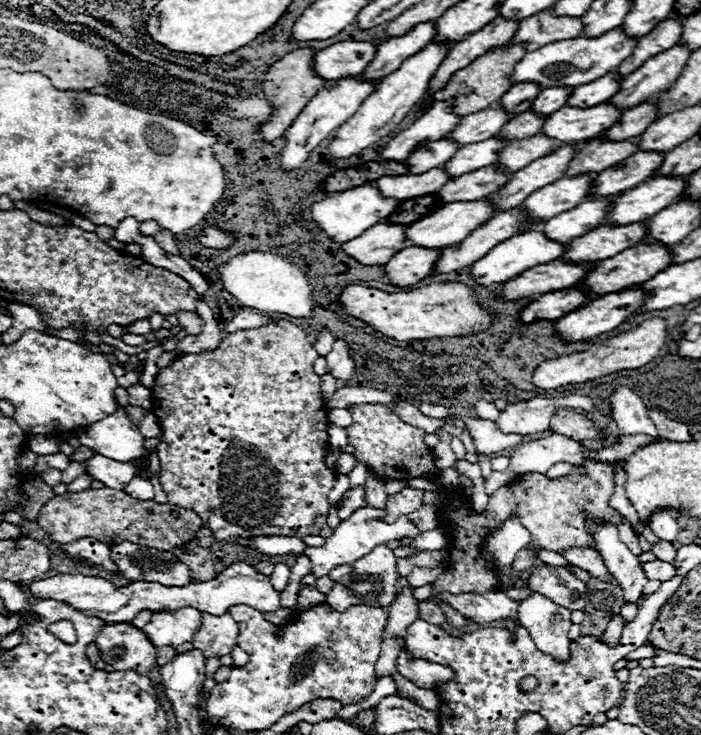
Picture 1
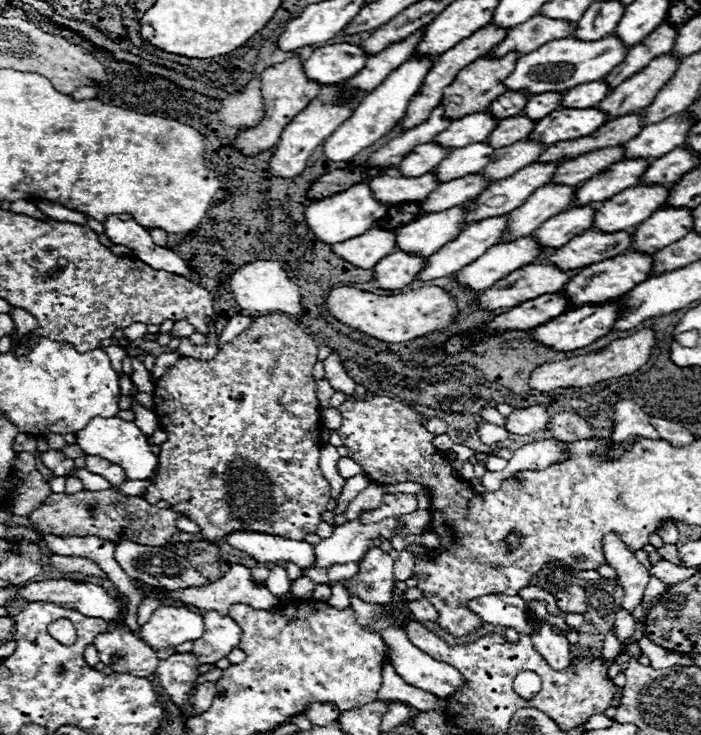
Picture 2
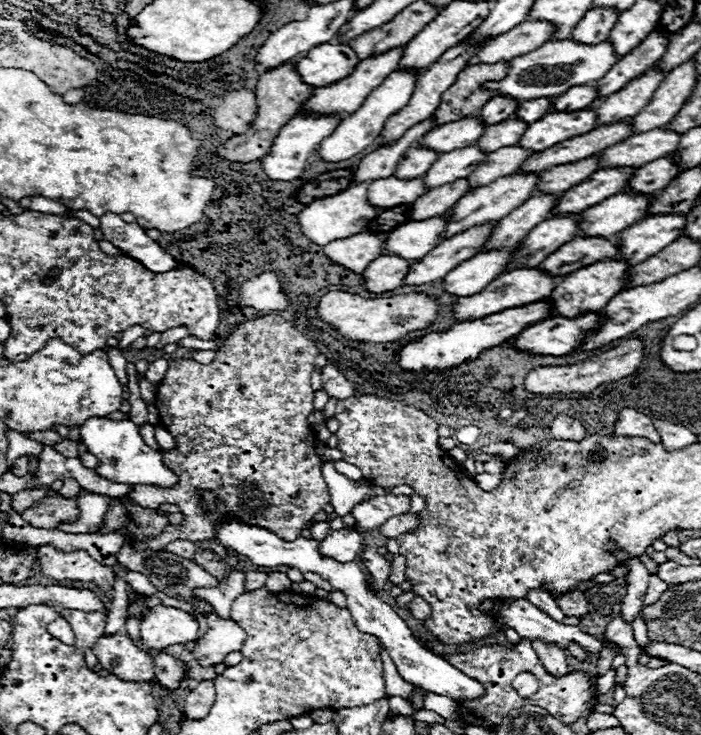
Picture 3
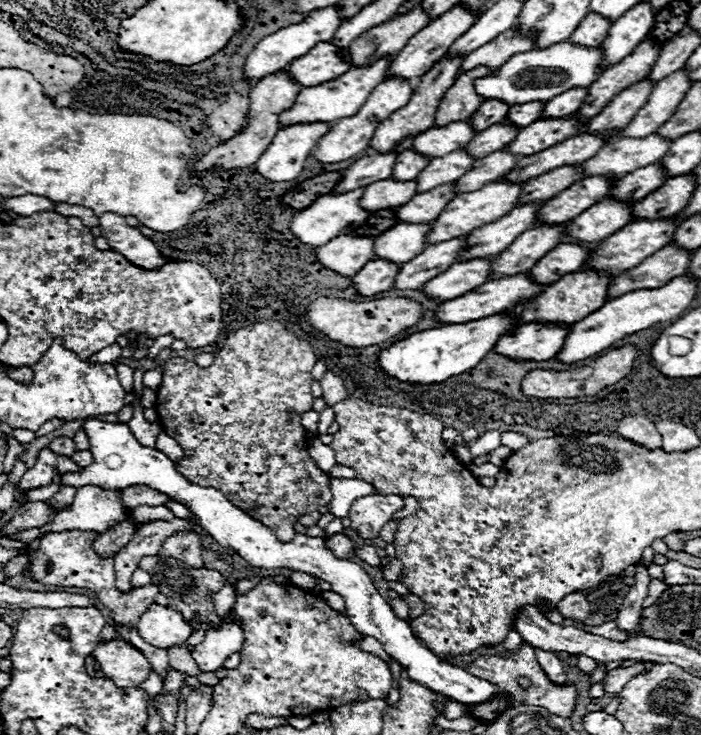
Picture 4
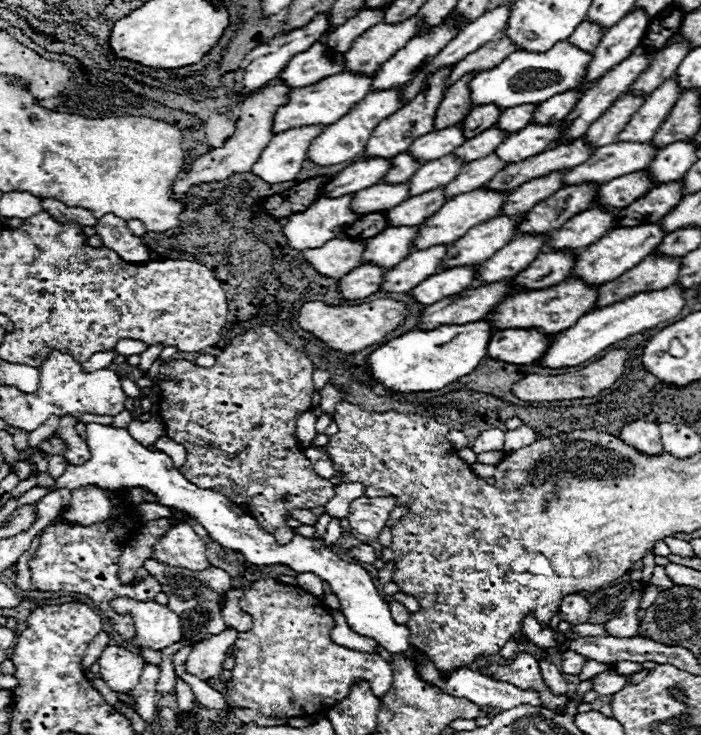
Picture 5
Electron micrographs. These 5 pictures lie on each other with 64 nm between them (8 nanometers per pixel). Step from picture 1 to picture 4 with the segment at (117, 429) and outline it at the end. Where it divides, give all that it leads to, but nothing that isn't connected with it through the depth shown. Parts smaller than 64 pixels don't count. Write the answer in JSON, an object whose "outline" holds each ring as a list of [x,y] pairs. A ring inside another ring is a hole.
{"outline":[[[86,420],[84,422],[84,432],[90,442],[90,452],[92,452],[92,464],[82,468],[78,476],[64,474],[60,478],[60,484],[50,484],[44,488],[34,488],[26,492],[26,500],[46,500],[50,498],[60,486],[100,486],[104,490],[124,490],[128,486],[148,486],[154,488],[162,494],[166,494],[172,502],[184,504],[192,514],[198,516],[200,526],[224,548],[236,550],[248,564],[258,566],[258,568],[290,568],[296,572],[308,572],[314,574],[320,580],[326,580],[332,586],[332,592],[338,592],[344,598],[346,604],[346,616],[352,622],[352,626],[362,634],[362,636],[374,636],[384,650],[392,656],[398,658],[404,668],[408,668],[408,676],[420,682],[422,686],[446,694],[458,702],[464,704],[482,704],[492,700],[498,694],[498,688],[478,676],[472,676],[464,668],[458,668],[448,662],[440,662],[436,654],[430,654],[420,642],[414,638],[408,622],[398,620],[390,608],[390,604],[378,594],[374,588],[370,576],[362,566],[350,560],[336,558],[330,548],[326,546],[324,538],[310,538],[304,534],[296,534],[292,542],[280,542],[276,536],[244,514],[240,508],[232,506],[224,494],[220,494],[214,488],[202,488],[198,484],[188,482],[174,466],[174,462],[160,450],[142,446],[130,432],[128,424],[114,424],[114,422],[100,422],[100,420]]]}

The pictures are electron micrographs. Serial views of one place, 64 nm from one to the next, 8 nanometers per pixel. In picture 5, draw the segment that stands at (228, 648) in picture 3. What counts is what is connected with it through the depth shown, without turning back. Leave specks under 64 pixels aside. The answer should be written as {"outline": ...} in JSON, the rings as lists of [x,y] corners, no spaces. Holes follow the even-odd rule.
{"outline":[[[224,630],[214,638],[204,638],[202,644],[196,644],[186,660],[186,672],[208,682],[220,676],[222,660],[228,658],[226,650],[234,644],[236,630]]]}

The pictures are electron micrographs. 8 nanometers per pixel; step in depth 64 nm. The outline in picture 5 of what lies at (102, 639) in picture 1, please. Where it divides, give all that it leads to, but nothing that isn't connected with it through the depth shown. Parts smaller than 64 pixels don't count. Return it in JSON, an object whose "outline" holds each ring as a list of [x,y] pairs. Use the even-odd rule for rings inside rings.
{"outline":[[[108,646],[100,660],[100,676],[114,692],[130,692],[140,680],[144,658],[122,648],[122,646]]]}

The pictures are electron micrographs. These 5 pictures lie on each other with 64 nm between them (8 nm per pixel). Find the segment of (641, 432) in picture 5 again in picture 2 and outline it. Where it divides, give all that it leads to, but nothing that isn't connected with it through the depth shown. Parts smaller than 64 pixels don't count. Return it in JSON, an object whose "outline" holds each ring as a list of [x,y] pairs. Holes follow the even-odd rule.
{"outline":[[[620,400],[616,404],[616,416],[614,416],[614,434],[612,440],[620,442],[632,436],[644,436],[650,440],[658,440],[658,432],[650,424],[650,416],[640,410],[638,404],[630,400]]]}

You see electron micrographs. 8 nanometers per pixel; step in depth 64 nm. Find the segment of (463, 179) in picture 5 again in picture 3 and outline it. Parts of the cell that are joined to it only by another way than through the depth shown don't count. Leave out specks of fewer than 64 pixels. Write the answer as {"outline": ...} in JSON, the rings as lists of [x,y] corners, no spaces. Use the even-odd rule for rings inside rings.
{"outline":[[[506,146],[502,150],[490,152],[486,156],[486,162],[482,166],[478,166],[474,170],[474,174],[470,174],[466,180],[472,188],[486,186],[498,178],[514,174],[526,158],[530,158],[530,154],[526,154],[526,150],[518,150],[518,146]]]}

